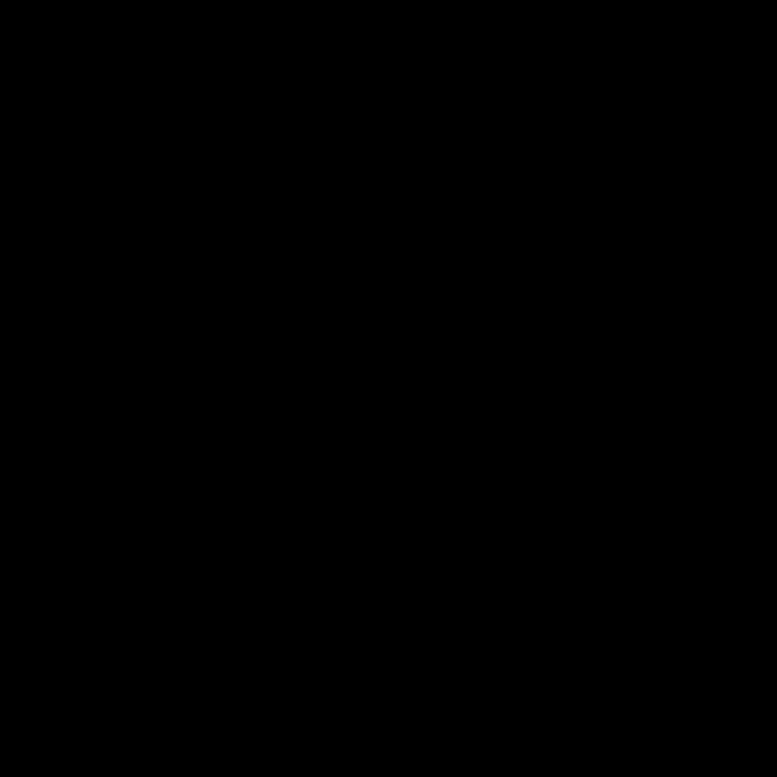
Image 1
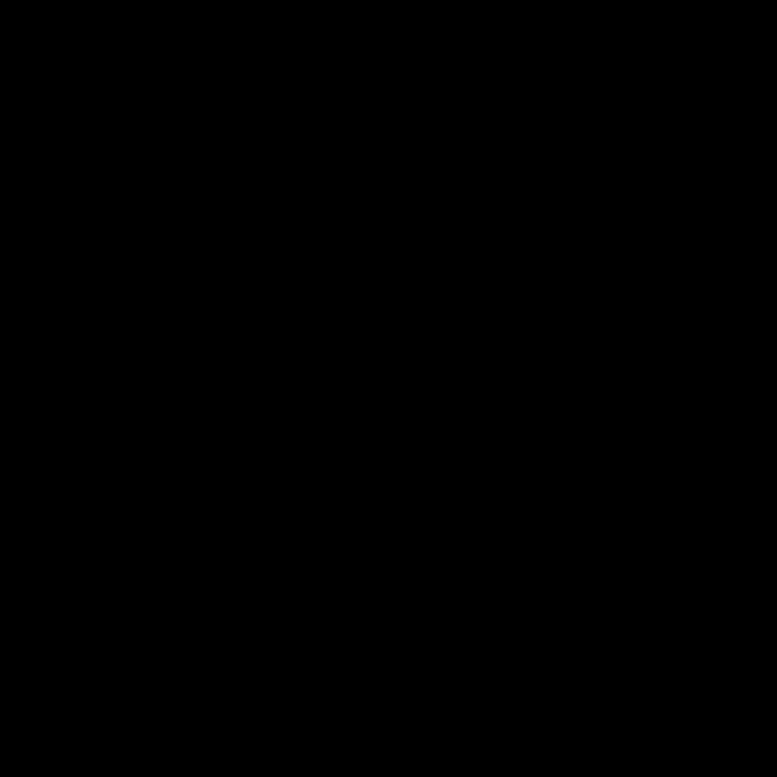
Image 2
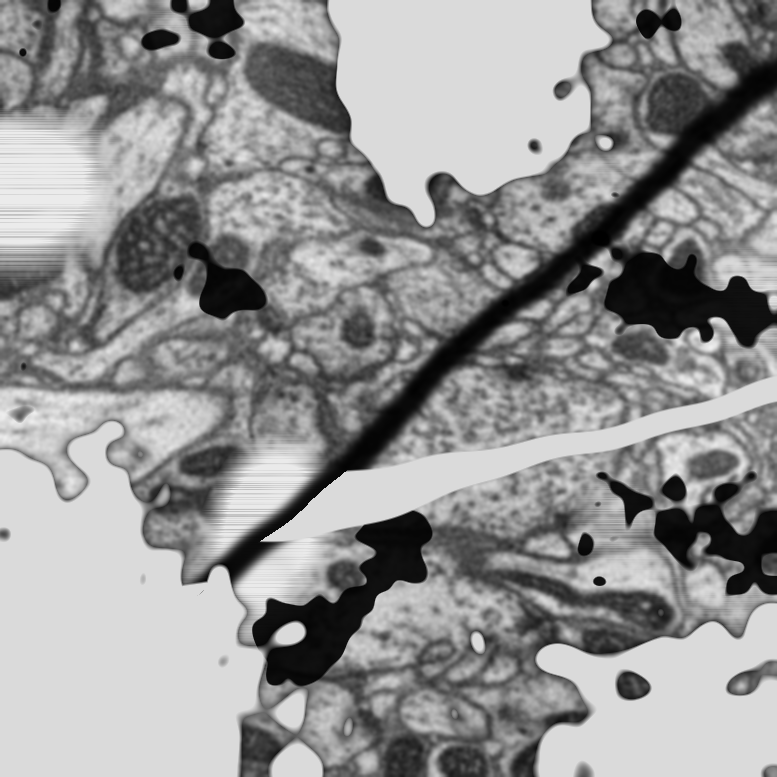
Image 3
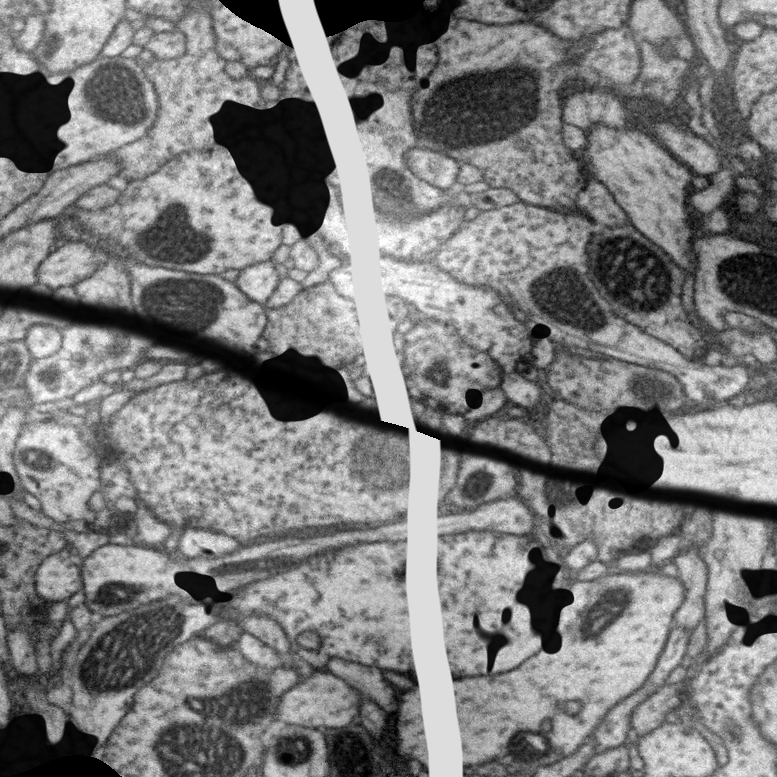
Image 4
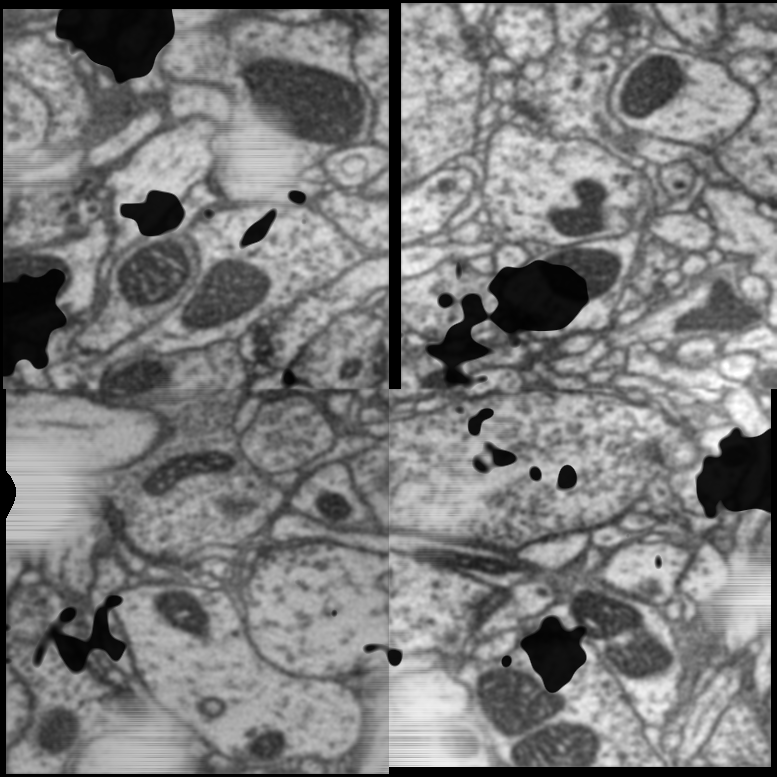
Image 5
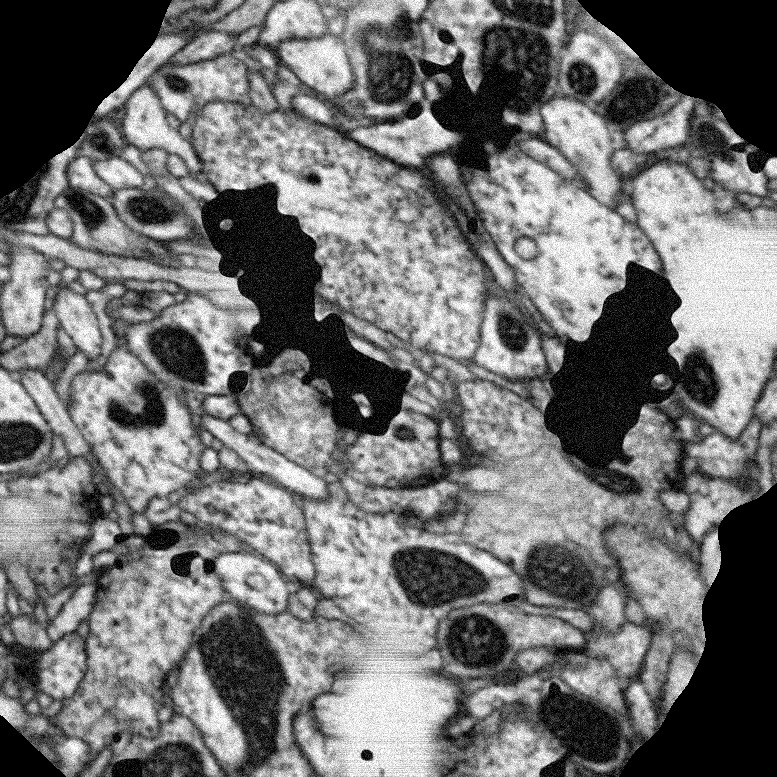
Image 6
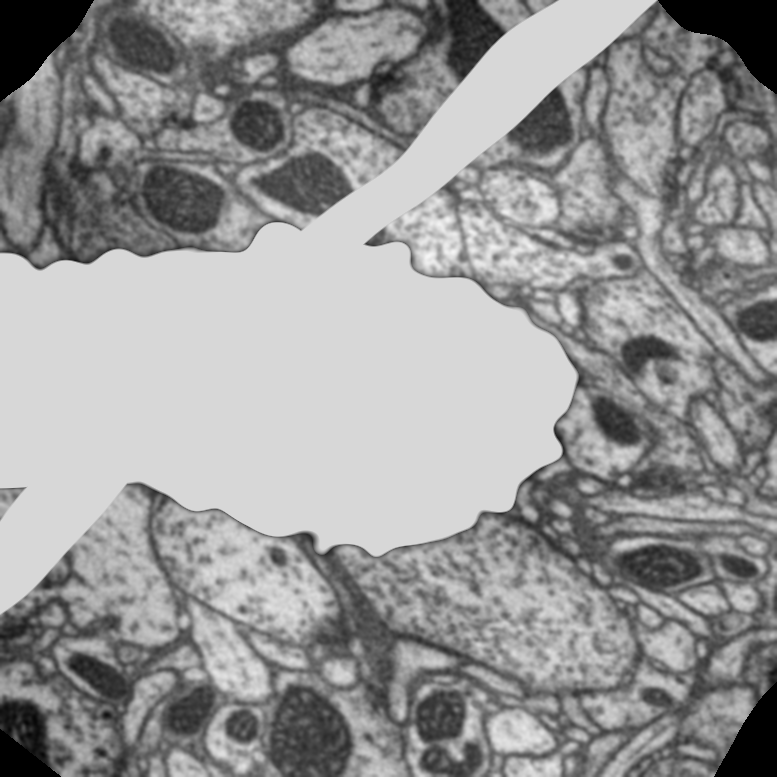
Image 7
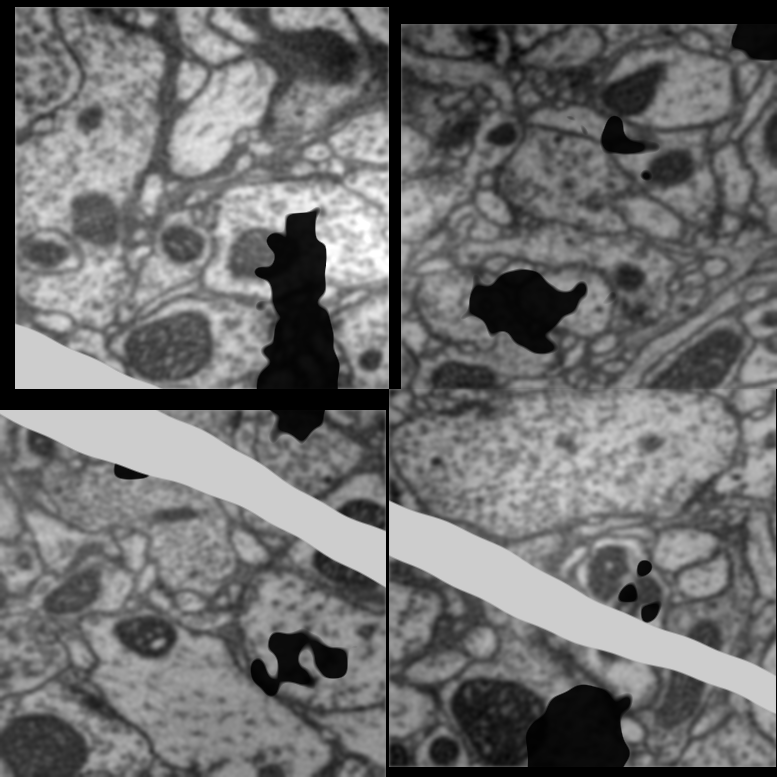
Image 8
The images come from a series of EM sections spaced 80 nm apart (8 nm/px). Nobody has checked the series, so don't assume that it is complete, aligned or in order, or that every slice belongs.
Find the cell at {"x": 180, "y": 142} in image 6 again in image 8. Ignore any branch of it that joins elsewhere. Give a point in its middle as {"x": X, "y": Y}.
{"x": 750, "y": 392}

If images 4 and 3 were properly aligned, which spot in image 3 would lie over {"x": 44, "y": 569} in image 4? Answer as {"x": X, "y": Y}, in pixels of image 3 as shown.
{"x": 719, "y": 579}

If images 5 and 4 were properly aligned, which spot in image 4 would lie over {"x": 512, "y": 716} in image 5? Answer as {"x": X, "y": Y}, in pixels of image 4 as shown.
{"x": 244, "y": 718}

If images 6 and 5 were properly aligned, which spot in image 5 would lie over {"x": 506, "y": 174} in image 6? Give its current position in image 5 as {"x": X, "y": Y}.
{"x": 444, "y": 614}

